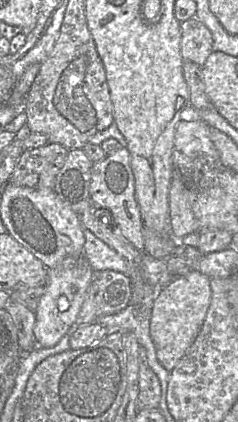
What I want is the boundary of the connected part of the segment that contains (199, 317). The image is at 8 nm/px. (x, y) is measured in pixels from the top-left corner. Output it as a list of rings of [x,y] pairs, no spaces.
[[[192,269],[158,289],[150,319],[150,336],[160,364],[171,372],[201,329],[211,302],[210,278]]]

